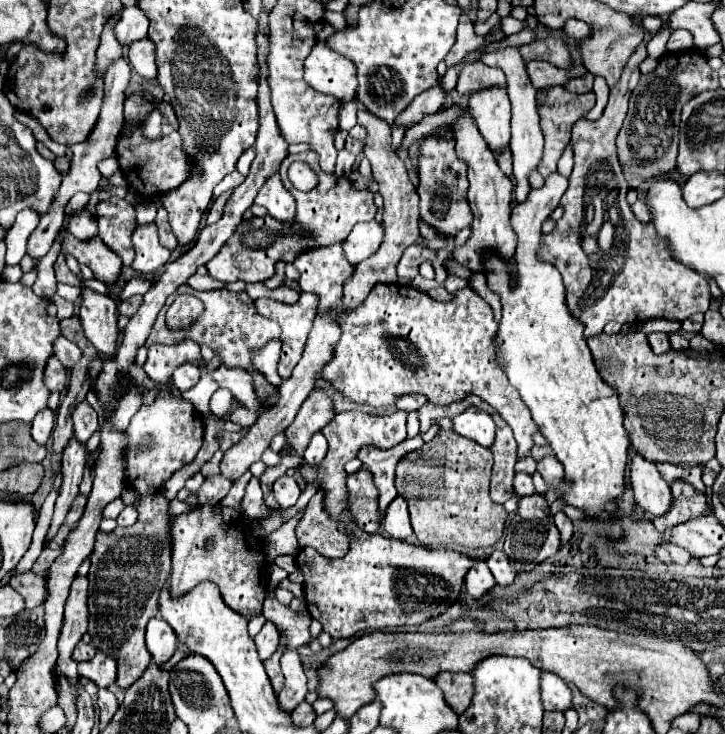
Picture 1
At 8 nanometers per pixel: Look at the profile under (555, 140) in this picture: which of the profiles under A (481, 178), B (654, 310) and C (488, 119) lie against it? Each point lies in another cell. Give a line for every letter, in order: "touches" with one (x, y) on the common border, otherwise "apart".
A: apart
B: touches (571, 129)
C: apart

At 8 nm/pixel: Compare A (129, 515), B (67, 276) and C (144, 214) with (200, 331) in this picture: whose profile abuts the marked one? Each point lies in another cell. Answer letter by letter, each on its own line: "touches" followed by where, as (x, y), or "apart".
A: apart
B: apart
C: apart

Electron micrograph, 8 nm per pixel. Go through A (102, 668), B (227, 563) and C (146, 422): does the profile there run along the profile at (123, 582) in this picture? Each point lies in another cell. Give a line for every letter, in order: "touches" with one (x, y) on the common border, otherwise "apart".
A: touches (111, 657)
B: touches (171, 550)
C: touches (147, 494)

